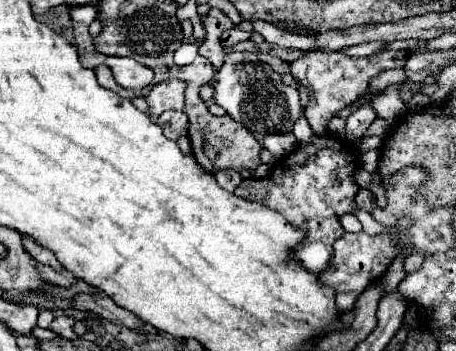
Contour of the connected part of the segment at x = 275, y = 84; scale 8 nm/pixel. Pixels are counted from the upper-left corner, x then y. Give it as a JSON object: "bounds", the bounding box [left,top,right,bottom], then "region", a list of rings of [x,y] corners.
{"bounds":[215,52,301,134],"region":[[[229,52],[217,74],[215,102],[239,124],[253,134],[287,134],[301,118],[299,90],[293,84],[283,84],[281,76],[253,52]]]}

